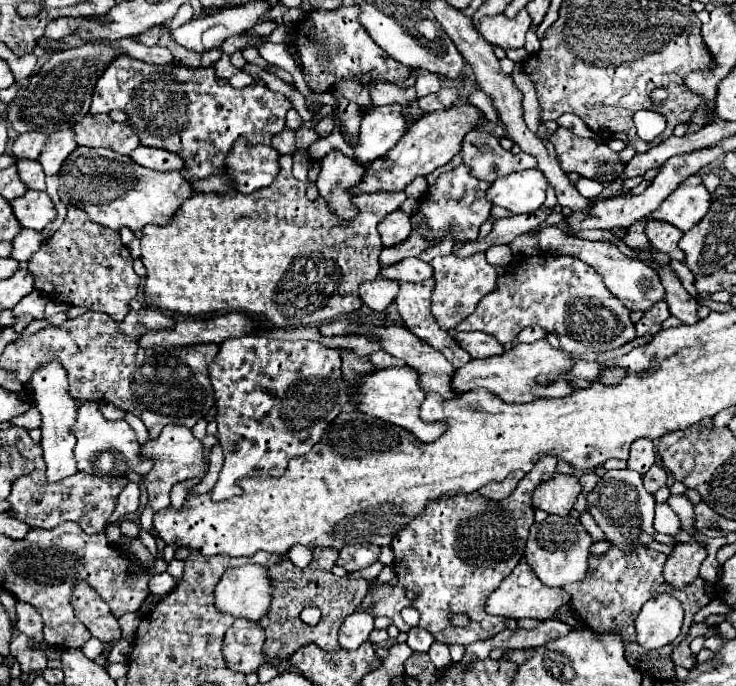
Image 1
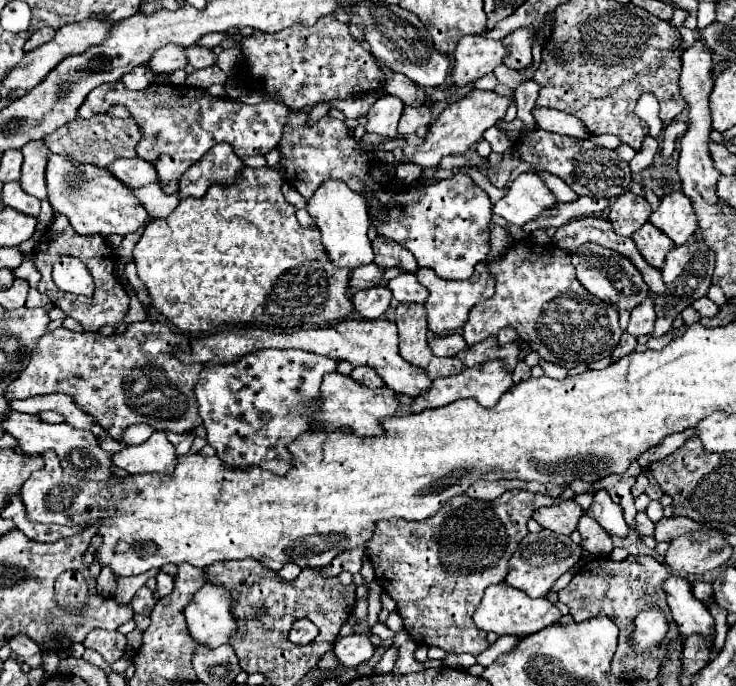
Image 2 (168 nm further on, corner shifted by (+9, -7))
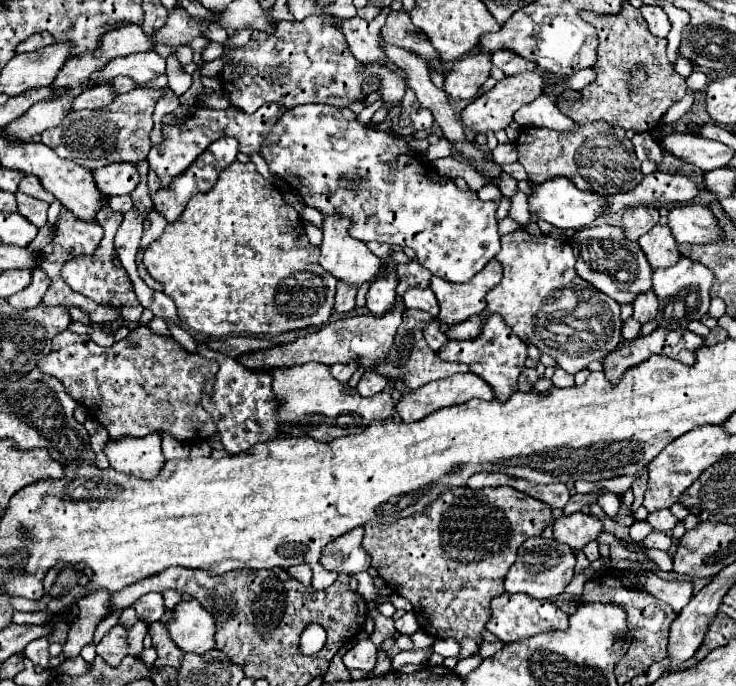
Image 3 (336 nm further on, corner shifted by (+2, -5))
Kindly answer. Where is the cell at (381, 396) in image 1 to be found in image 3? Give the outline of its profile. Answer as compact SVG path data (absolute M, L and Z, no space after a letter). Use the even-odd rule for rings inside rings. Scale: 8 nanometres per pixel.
M308 362L302 366L280 368L274 370L272 376L272 386L280 398L280 426L288 436L312 436L314 440L328 442L332 438L356 434L372 420L386 420L394 410L394 398L390 392L380 392L364 398L354 388L332 378L326 364Z

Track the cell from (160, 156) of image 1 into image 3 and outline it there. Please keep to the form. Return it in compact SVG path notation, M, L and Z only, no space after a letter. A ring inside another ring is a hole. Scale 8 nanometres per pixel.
M118 162L112 166L104 166L94 172L94 178L96 186L100 186L100 190L104 190L104 194L108 196L130 194L142 180L138 166L132 162Z

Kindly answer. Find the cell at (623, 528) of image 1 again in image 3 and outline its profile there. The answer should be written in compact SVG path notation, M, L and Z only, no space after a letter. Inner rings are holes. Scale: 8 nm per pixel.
M612 492L602 494L602 496L598 498L598 504L600 504L600 508L604 510L604 514L606 514L610 520L616 520L618 510L620 510L620 496L618 496L618 494L612 494Z

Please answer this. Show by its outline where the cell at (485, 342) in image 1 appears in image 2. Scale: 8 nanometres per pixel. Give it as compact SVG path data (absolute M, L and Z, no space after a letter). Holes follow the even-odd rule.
M451 334L451 336L445 336L445 338L439 338L439 336L429 338L429 346L431 346L435 356L455 356L467 344L465 344L461 334Z

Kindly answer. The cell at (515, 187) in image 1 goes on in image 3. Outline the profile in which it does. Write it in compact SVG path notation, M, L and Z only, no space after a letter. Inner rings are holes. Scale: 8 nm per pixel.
M560 176L560 178L548 178L540 184L530 186L528 210L530 210L530 214L536 214L540 220L546 220L556 228L578 230L578 228L590 226L600 216L600 208L604 206L604 202L606 202L604 196L598 196L592 192L582 192L568 178Z

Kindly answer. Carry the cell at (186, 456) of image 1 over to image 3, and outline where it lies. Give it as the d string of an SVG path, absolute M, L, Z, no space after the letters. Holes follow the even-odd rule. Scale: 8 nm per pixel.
M158 432L144 438L120 438L116 442L110 440L104 448L104 454L108 456L114 470L132 474L142 480L152 480L166 464L160 444L162 438Z

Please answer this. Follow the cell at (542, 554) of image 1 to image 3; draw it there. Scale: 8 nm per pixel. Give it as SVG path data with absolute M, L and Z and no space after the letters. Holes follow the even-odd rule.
M542 536L528 538L518 548L518 558L506 574L506 592L522 592L532 598L550 600L564 592L564 588L574 576L574 564L576 564L576 554L568 544L562 544L556 538L552 540L542 538Z

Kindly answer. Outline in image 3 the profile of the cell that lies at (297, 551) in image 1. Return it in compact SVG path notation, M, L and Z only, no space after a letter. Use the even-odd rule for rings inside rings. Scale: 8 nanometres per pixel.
M292 566L292 570L288 570L288 574L292 578L296 578L298 582L310 586L310 580L312 580L312 572L308 570L308 566Z

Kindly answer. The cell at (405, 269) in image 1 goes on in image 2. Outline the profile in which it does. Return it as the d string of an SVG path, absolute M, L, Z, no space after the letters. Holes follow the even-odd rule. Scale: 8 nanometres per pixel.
M399 274L387 282L393 298L401 304L423 304L427 300L427 288L419 284L415 274Z

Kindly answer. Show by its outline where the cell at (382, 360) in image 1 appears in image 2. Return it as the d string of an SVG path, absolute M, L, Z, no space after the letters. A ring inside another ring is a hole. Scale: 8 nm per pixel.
M355 368L351 372L351 378L357 380L365 388L383 388L383 380L377 376L373 368Z

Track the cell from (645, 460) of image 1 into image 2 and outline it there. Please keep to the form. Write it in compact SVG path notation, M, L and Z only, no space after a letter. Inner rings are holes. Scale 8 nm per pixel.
M633 462L633 466L629 468L629 472L625 474L613 474L613 476L607 476L595 484L591 484L589 492L597 492L597 490L607 490L609 496L621 504L621 508L625 510L625 522L627 524L633 524L635 522L635 506L633 506L633 496L631 496L631 486L635 484L635 478L639 476L641 468L637 462Z

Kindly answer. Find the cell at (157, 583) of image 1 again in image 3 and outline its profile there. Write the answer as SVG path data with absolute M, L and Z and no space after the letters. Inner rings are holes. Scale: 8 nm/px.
M148 592L144 594L142 598L138 598L134 602L134 610L138 614L140 620L144 620L146 624L152 624L152 622L158 622L162 618L162 614L166 612L164 608L164 598L162 594L158 592Z

